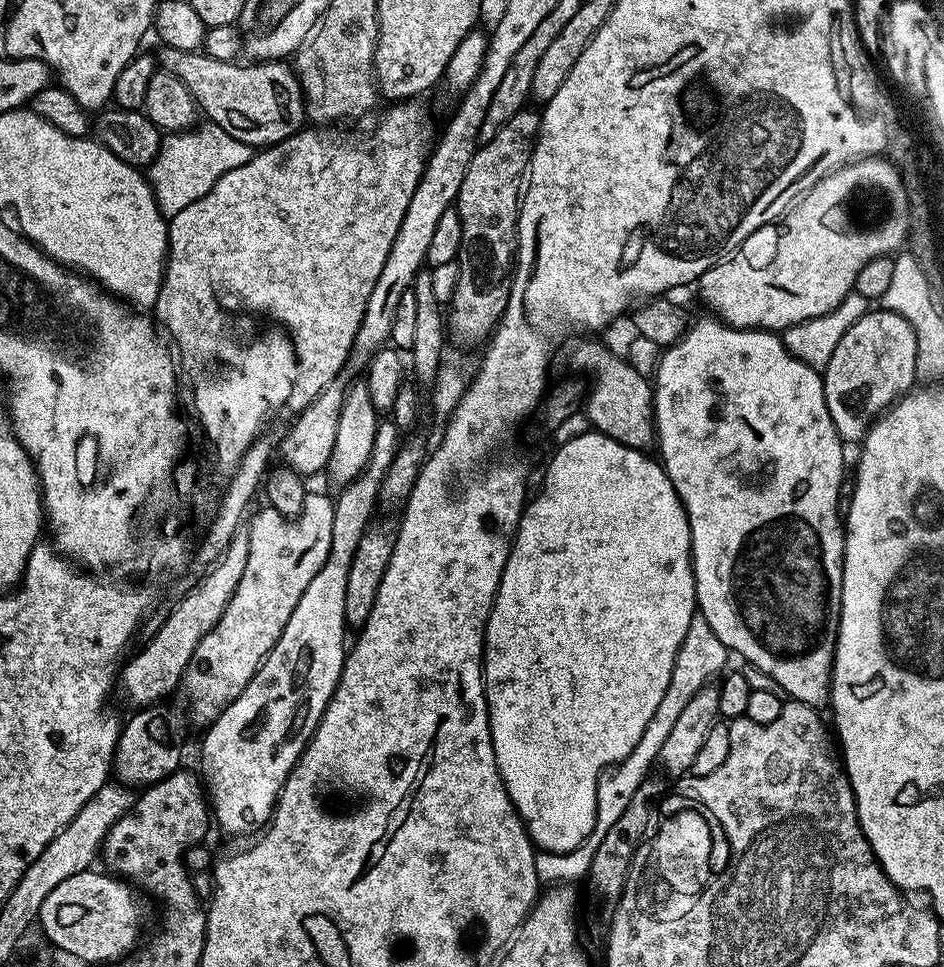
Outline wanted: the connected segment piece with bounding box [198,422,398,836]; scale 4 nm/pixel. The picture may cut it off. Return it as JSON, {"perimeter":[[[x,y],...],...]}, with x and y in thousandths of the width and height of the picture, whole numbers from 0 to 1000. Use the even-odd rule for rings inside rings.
{"perimeter":[[[403,436],[398,440],[398,448],[396,449],[396,465],[392,465],[392,474],[390,480],[386,483],[385,488],[373,497],[372,501],[363,504],[360,514],[355,514],[354,520],[354,548],[350,552],[350,573],[345,577],[345,581],[341,585],[341,589],[337,589],[337,594],[333,594],[328,606],[324,606],[324,614],[320,614],[320,618],[316,618],[316,627],[311,627],[311,635],[307,635],[307,643],[303,643],[303,651],[299,651],[299,660],[294,660],[294,664],[286,672],[286,676],[278,685],[278,689],[269,697],[269,701],[261,709],[261,714],[256,714],[256,718],[252,718],[250,725],[244,730],[239,730],[239,734],[235,734],[235,738],[231,738],[231,743],[219,750],[216,766],[212,769],[212,794],[211,801],[214,804],[214,810],[218,816],[218,822],[222,828],[222,840],[233,851],[233,856],[237,860],[243,860],[246,865],[258,865],[262,860],[271,862],[283,853],[288,847],[288,840],[292,836],[292,827],[297,824],[299,813],[303,809],[303,805],[307,800],[307,796],[316,788],[316,784],[322,779],[323,771],[326,770],[326,764],[333,759],[333,755],[337,751],[337,747],[341,743],[341,738],[345,734],[345,730],[350,726],[350,722],[356,713],[356,706],[360,704],[360,698],[364,692],[364,679],[367,677],[367,665],[364,666],[364,654],[367,655],[367,646],[364,636],[367,635],[367,596],[371,594],[371,581],[375,581],[375,569],[379,569],[379,560],[383,560],[387,550],[390,549],[395,541],[394,528],[400,525],[403,515],[403,501],[406,498],[407,491],[413,484],[414,478],[417,477],[419,464],[422,462],[422,444],[414,436]]]}

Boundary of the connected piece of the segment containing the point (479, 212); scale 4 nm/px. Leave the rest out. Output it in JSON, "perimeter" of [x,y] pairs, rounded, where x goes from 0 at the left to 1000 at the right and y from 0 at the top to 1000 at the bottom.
{"perimeter":[[[552,114],[544,118],[544,122],[537,124],[534,129],[528,134],[528,139],[523,139],[523,143],[519,143],[519,147],[510,149],[504,154],[502,163],[498,163],[498,172],[494,176],[494,184],[489,184],[489,196],[485,196],[485,205],[482,209],[483,220],[489,225],[489,250],[487,251],[487,264],[483,277],[483,295],[479,298],[479,320],[472,323],[472,343],[476,351],[483,354],[487,360],[496,360],[499,356],[510,356],[520,349],[524,338],[529,335],[534,327],[534,322],[538,315],[538,309],[542,303],[542,282],[547,272],[547,231],[551,229],[551,209],[553,206],[553,191],[557,186],[559,170],[564,165],[564,156],[568,150],[568,140],[572,138],[572,122],[573,117],[559,116],[560,114]]]}

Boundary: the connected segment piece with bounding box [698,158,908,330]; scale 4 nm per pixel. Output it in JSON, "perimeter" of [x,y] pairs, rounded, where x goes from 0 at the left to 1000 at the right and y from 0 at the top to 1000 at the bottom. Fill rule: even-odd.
{"perimeter":[[[908,163],[881,175],[863,189],[834,216],[829,226],[801,236],[779,261],[743,283],[739,291],[742,306],[767,334],[778,339],[829,341],[845,333],[867,329],[883,321],[883,316],[904,301],[910,280],[919,271],[948,262],[959,251],[962,242],[961,196],[954,176],[944,165]]]}

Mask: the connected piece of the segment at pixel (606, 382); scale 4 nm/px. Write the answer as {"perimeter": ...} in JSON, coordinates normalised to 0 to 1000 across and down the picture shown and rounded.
{"perimeter":[[[619,352],[608,357],[606,376],[619,385],[631,385],[632,393],[621,405],[621,425],[628,444],[668,463],[686,465],[686,462],[692,462],[695,440],[691,421],[692,398],[688,390],[676,387],[660,367],[651,368],[642,357],[631,352]]]}

